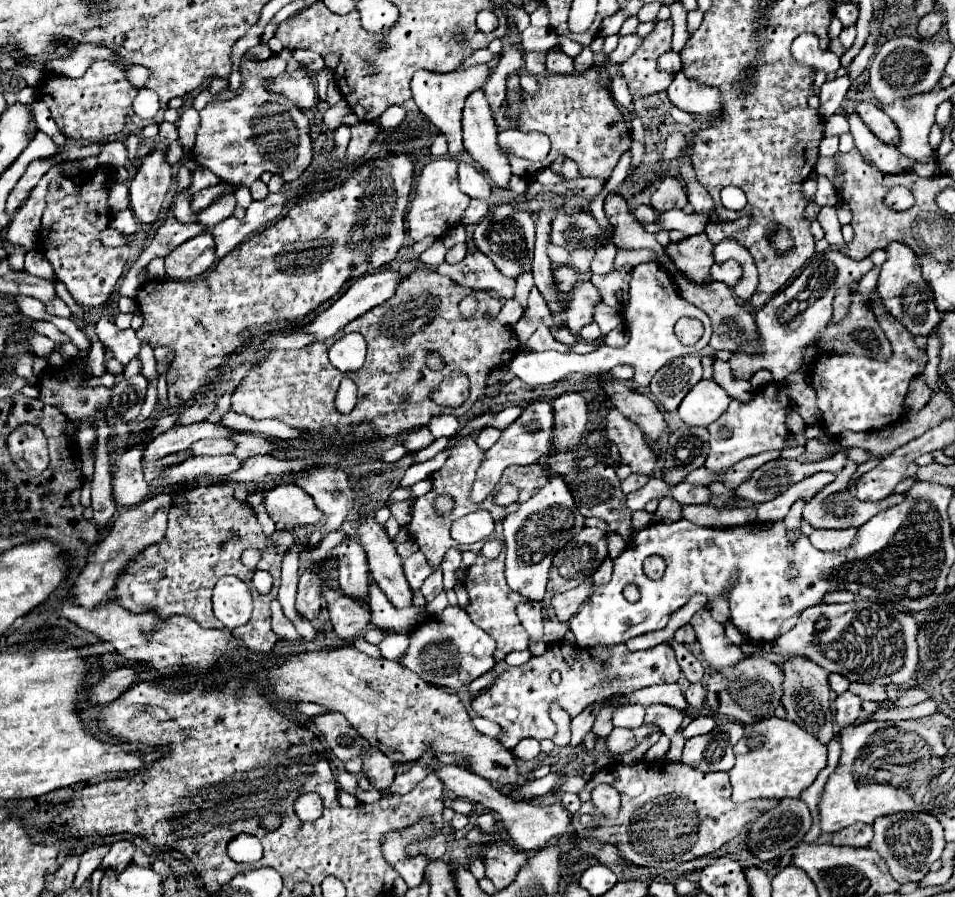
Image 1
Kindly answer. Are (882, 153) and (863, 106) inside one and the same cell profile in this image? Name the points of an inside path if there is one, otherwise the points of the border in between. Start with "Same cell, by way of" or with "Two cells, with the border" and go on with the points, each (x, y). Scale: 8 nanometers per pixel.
Two cells, with the border (851, 111), (856, 112), (860, 116), (860, 119), (868, 126), (868, 129), (880, 141), (896, 146)

